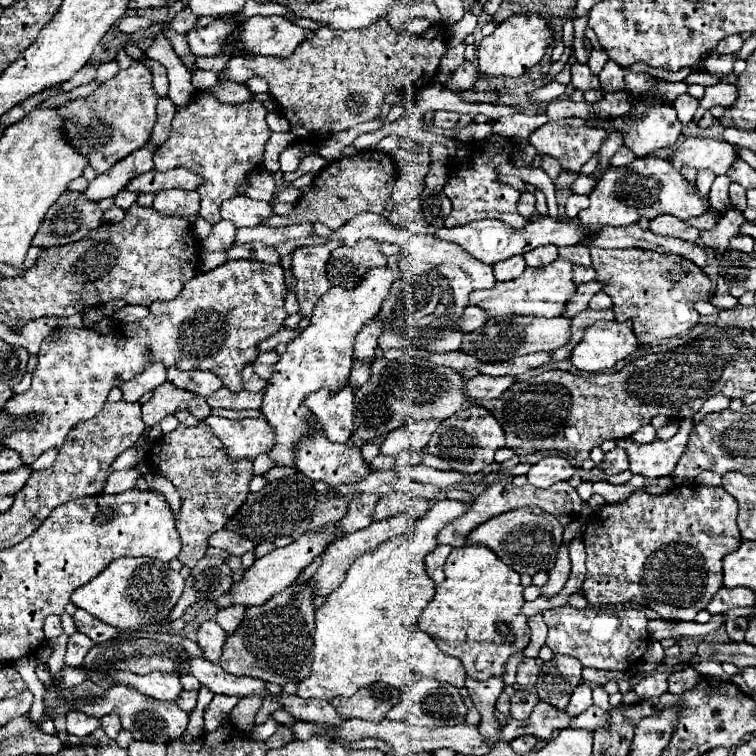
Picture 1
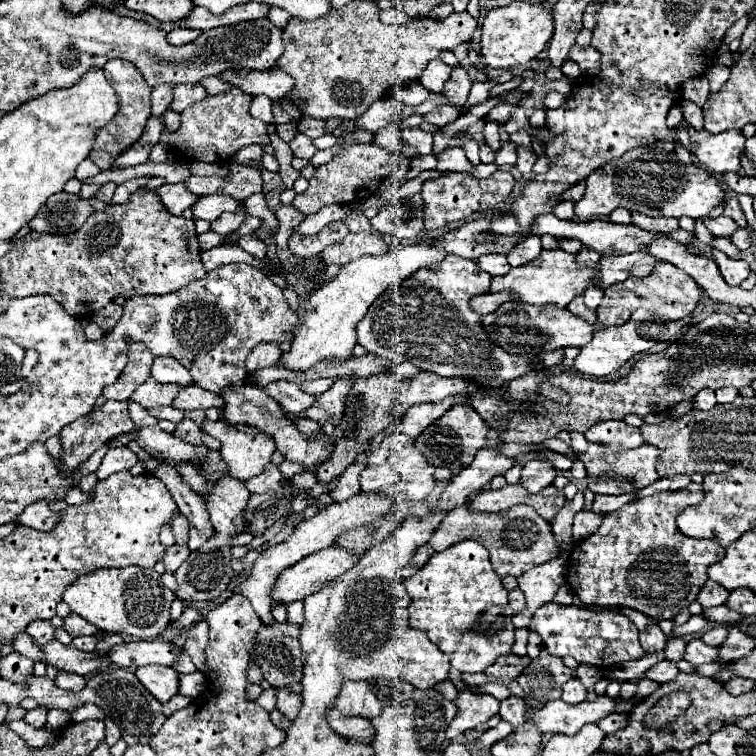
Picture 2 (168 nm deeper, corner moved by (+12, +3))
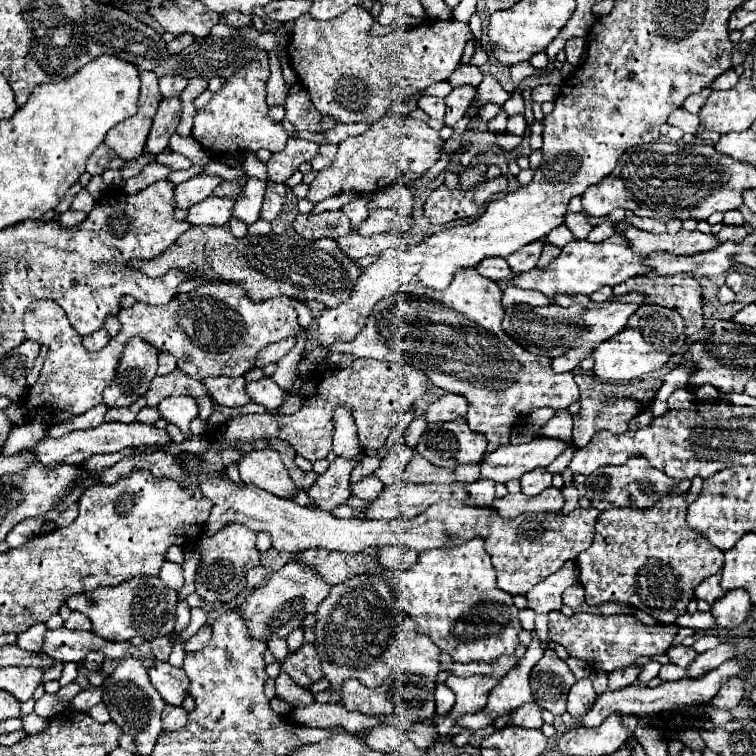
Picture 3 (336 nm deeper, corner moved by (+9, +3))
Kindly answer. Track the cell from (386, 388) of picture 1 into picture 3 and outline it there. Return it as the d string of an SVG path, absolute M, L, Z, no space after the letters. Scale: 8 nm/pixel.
M337 458L331 462L329 470L317 478L317 482L307 490L307 496L313 508L333 512L337 506L347 504L349 500L349 474L355 468L357 460Z

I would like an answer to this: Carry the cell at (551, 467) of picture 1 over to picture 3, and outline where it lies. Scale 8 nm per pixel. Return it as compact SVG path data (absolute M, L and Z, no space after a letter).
M531 470L521 478L521 492L525 496L537 496L551 486L551 474L543 470Z

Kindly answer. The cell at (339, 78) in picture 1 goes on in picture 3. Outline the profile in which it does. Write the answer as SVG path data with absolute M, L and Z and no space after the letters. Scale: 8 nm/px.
M359 6L349 8L347 12L327 22L313 20L309 14L295 20L295 34L289 44L289 56L291 56L293 68L299 80L303 82L303 86L307 88L315 108L321 114L331 116L339 124L351 124L351 122L373 124L385 116L391 104L407 102L411 96L425 92L427 86L447 80L457 68L457 64L461 62L461 54L467 40L473 38L469 26L459 20L443 20L443 22L431 20L415 28L393 30L381 38L369 34L373 22L375 18L371 16L371 12Z

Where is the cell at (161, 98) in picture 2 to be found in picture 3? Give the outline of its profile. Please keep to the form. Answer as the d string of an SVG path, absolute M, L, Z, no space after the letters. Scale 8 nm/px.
M169 74L169 76L163 76L159 80L159 86L161 86L161 94L163 98L171 98L171 96L179 96L183 92L183 88L187 86L187 78L179 76L179 74Z

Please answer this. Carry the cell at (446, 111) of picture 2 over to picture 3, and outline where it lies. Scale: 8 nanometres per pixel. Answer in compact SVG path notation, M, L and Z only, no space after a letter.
M421 96L417 106L429 116L429 118L435 118L435 120L443 120L445 116L445 100L443 98L437 98L437 96Z

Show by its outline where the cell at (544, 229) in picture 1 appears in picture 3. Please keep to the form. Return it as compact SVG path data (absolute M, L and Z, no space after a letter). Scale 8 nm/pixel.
M625 226L623 232L627 234L627 238L631 238L631 246L635 246L635 250L639 250L641 254L667 252L675 256L691 256L715 250L719 246L719 240L713 234L703 234L699 230L679 230L677 234L649 234Z

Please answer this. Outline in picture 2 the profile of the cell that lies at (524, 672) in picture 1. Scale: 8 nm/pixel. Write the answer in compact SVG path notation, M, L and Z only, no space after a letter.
M504 654L504 656L498 656L496 662L486 672L492 674L494 678L516 680L524 672L524 666L528 666L528 658L520 658L520 656L514 656L514 654Z

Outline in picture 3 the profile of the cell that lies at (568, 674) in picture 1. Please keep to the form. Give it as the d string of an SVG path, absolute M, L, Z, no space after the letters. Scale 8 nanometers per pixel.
M551 648L545 650L543 658L531 670L531 692L535 702L555 716L565 712L565 700L575 682L569 666Z

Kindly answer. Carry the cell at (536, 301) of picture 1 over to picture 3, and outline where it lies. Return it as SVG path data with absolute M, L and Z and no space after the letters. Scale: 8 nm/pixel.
M613 234L611 238L599 242L599 244L591 244L587 240L573 240L569 242L561 254L547 266L547 270L539 270L533 268L531 272L525 272L517 278L513 278L513 286L517 288L531 288L531 290L539 290L543 294L547 294L547 298L553 298L557 292L561 294L593 294L597 292L601 286L615 286L625 282L627 278L633 276L641 276L647 270L651 270L645 264L645 254L635 254L625 236L623 234Z

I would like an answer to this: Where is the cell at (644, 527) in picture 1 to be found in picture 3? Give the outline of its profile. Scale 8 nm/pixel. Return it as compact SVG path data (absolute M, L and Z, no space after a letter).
M681 494L661 498L659 506L653 506L651 510L614 508L601 512L595 526L593 544L577 556L579 582L585 588L585 602L589 606L623 602L647 612L661 624L673 624L675 618L685 612L689 600L693 598L695 586L723 568L723 552L707 538L687 528L687 508L686 494Z

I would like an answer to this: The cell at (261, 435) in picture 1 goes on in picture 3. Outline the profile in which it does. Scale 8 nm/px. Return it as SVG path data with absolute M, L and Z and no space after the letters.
M253 450L239 464L241 480L253 484L261 490L267 490L279 498L293 498L297 494L297 486L293 484L287 468L277 450Z

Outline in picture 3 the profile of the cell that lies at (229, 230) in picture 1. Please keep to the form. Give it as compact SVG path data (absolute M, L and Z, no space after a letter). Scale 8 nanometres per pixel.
M247 176L247 182L245 182L239 198L235 200L233 216L243 220L247 226L253 224L255 220L259 220L259 210L261 210L261 204L263 204L265 188L267 188L267 180Z

